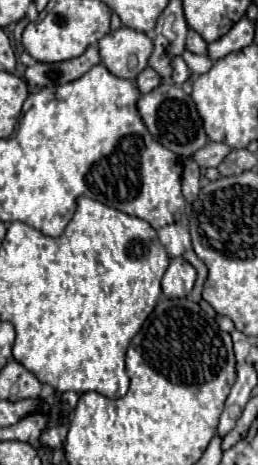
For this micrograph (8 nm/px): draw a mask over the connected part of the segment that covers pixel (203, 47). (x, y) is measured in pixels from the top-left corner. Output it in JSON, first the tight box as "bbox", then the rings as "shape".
{"bbox":[187,29,207,55],"shape":[[[189,29],[189,35],[187,35],[187,49],[191,53],[197,53],[197,55],[203,55],[207,53],[207,41],[193,29]]]}

